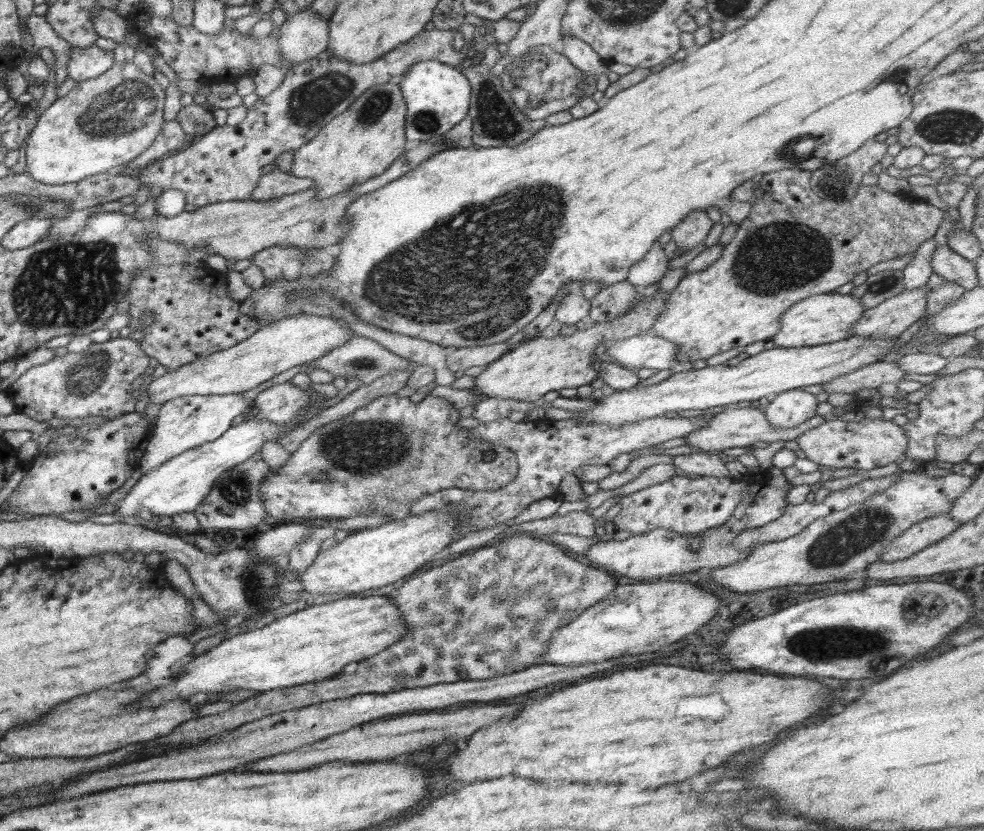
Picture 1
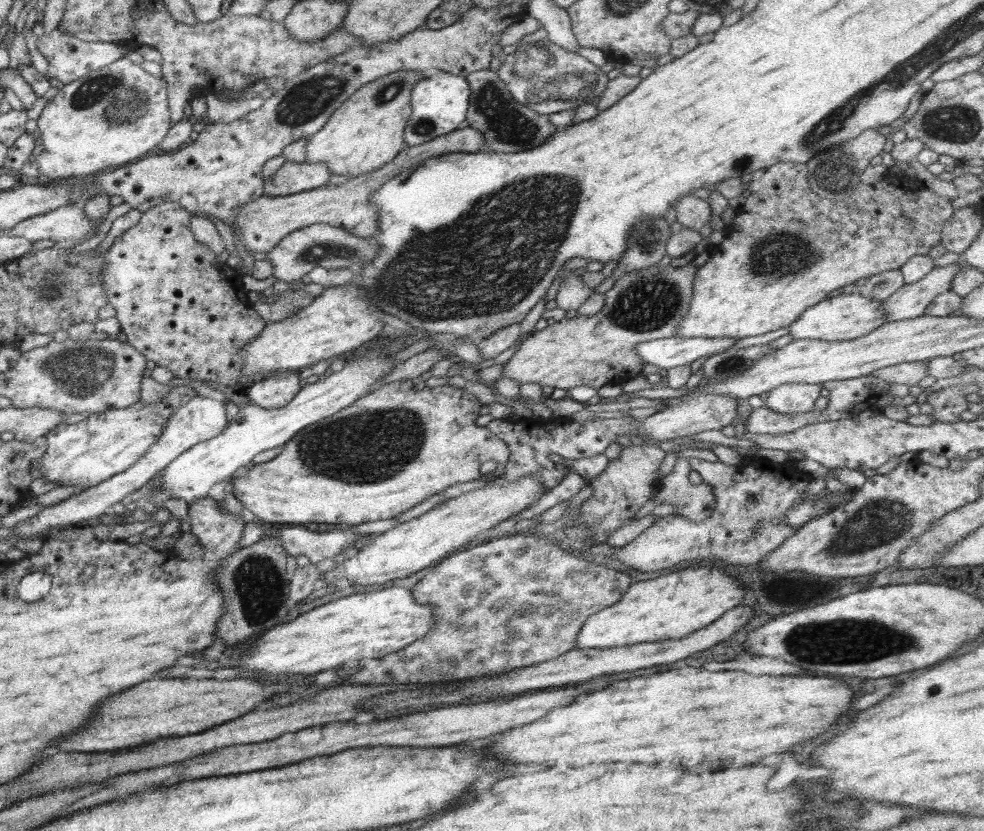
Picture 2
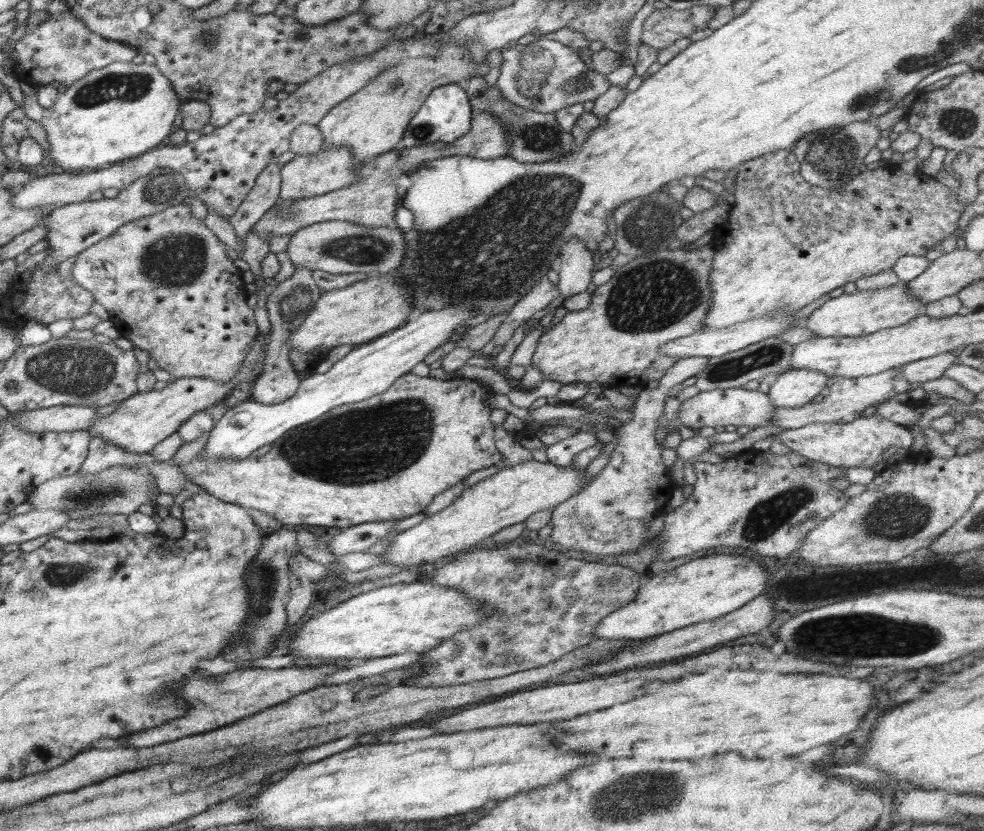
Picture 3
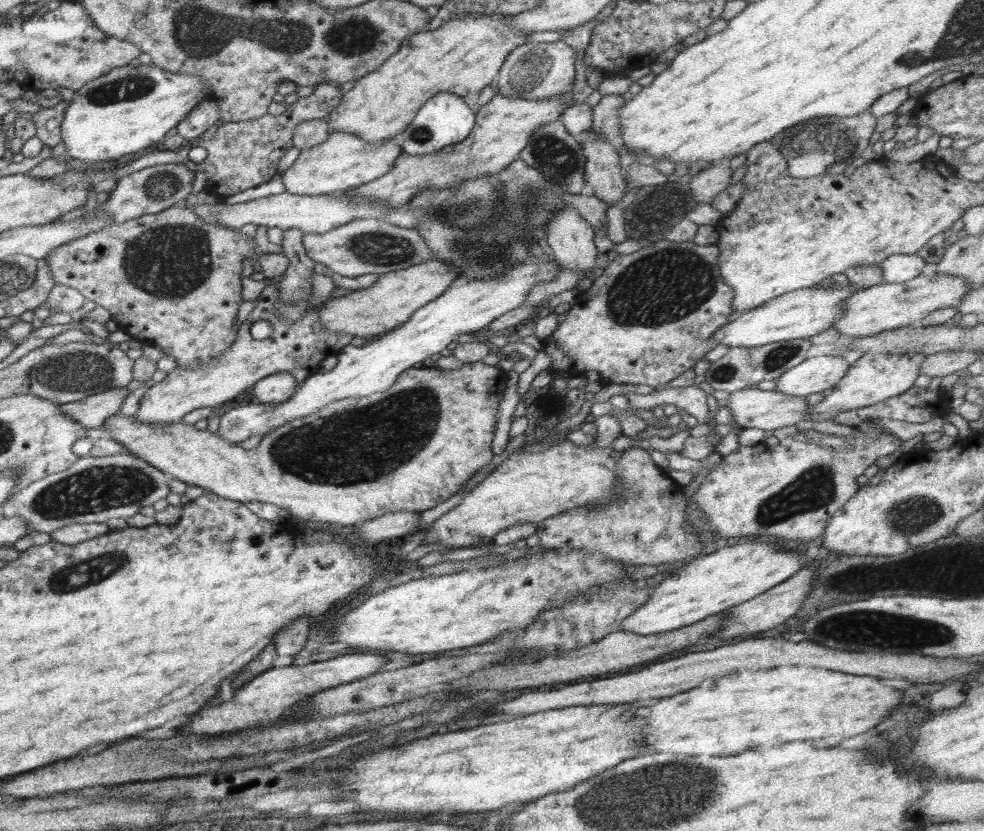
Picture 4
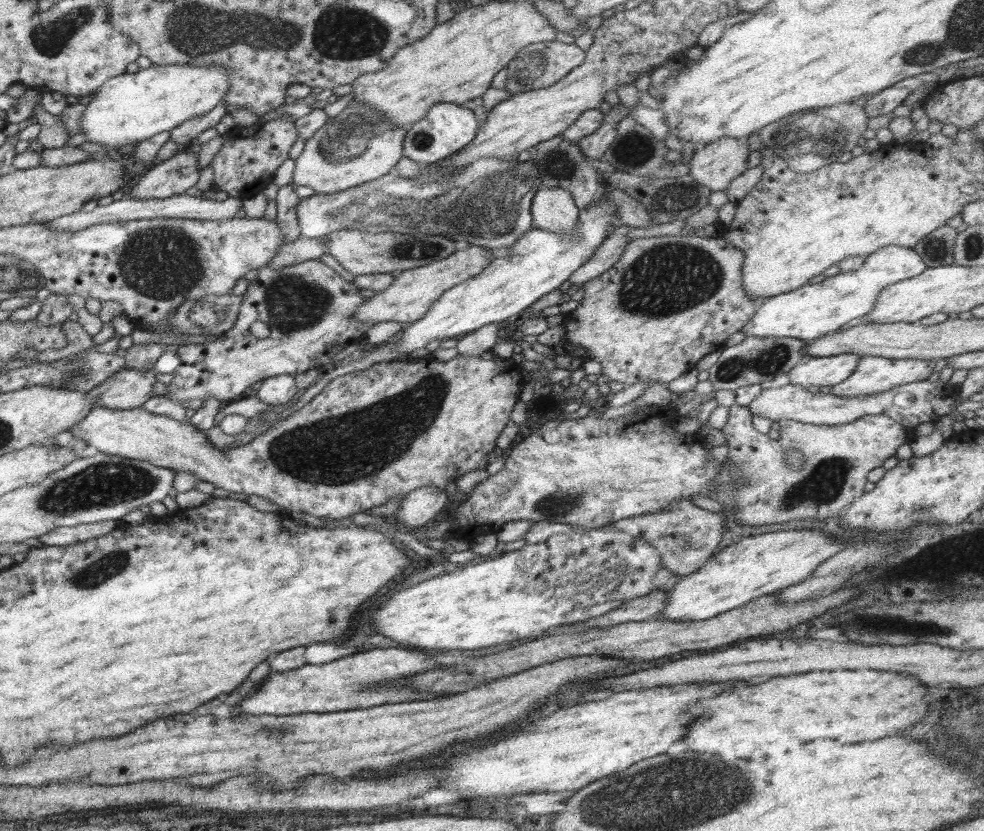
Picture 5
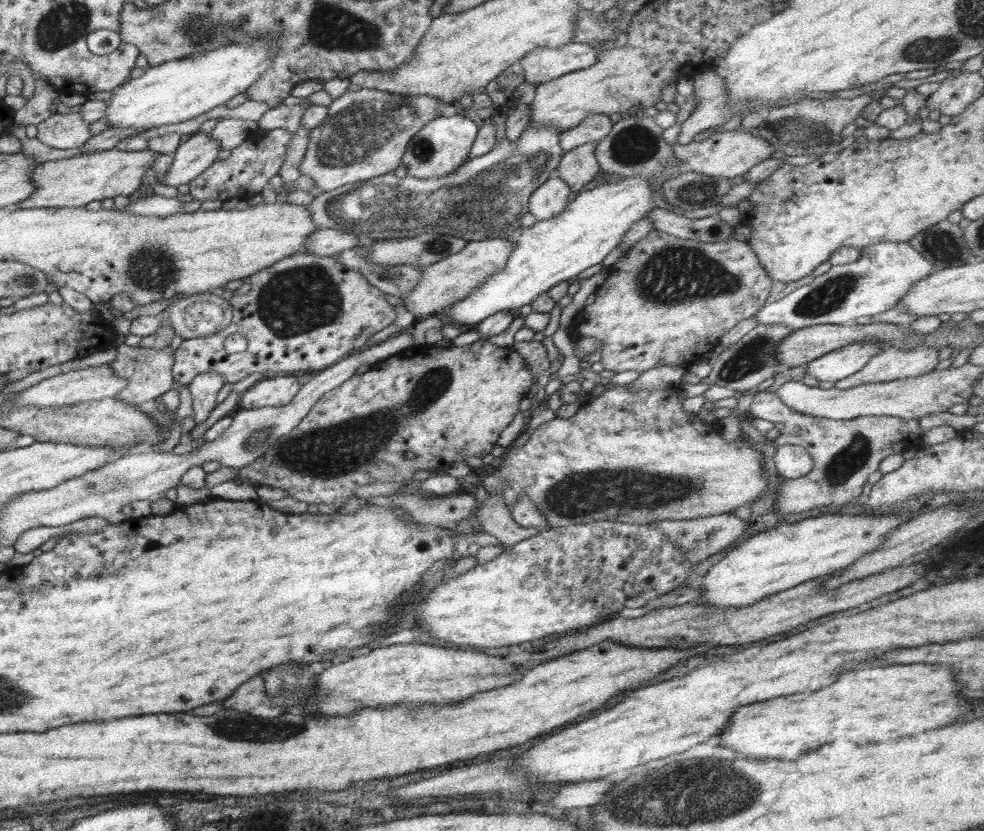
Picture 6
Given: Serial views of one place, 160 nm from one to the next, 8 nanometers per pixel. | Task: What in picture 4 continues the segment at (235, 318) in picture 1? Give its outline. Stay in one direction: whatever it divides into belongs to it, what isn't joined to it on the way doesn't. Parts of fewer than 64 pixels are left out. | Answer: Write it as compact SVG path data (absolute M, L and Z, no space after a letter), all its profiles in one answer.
M168 207L162 212L149 214L126 221L122 224L108 225L98 232L88 233L88 236L74 239L68 243L58 246L48 254L48 263L50 263L50 273L55 284L63 284L70 288L75 288L85 297L86 301L92 301L98 306L106 308L110 312L112 319L120 329L125 330L132 338L136 338L145 344L154 344L161 346L166 355L176 360L176 366L180 368L196 368L196 366L206 366L210 364L213 358L219 357L225 350L230 348L238 332L236 325L236 315L242 301L241 273L242 261L251 258L254 252L255 242L248 240L247 237L240 233L239 230L219 227L218 225L204 222L191 208Z

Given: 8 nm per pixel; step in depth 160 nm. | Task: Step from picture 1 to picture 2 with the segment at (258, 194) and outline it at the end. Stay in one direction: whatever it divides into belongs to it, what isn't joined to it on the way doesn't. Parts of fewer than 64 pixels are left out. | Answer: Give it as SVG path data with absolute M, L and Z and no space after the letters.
M286 161L263 185L264 195L288 196L324 186L333 174L324 163Z

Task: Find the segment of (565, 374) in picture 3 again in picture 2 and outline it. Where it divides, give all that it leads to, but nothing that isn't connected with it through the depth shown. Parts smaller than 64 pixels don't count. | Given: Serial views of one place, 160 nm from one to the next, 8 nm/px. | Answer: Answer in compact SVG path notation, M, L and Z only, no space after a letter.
M694 263L686 266L658 268L658 265L636 272L627 272L617 280L613 288L604 292L606 304L604 308L592 316L579 316L571 319L560 319L534 333L521 342L518 351L503 364L500 378L509 377L516 380L519 386L527 382L536 382L540 386L552 386L568 390L574 386L590 386L600 388L606 383L621 385L629 378L642 374L645 363L635 351L635 345L647 340L670 338L675 335L677 326L686 318L692 301L692 289L697 267Z

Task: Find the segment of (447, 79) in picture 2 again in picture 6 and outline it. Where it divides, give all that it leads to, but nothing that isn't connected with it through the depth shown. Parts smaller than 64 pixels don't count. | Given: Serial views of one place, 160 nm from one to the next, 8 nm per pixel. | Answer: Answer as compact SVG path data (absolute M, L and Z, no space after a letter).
M453 110L425 124L409 141L402 163L407 164L407 174L414 178L440 178L454 174L468 159L474 144L478 126L466 115L458 115Z

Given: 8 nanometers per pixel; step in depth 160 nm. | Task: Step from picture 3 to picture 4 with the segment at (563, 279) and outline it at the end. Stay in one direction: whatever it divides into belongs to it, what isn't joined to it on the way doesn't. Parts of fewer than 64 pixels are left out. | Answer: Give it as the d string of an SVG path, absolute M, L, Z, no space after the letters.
M571 206L560 209L549 218L546 242L561 269L585 275L594 271L599 254L594 243L595 232Z

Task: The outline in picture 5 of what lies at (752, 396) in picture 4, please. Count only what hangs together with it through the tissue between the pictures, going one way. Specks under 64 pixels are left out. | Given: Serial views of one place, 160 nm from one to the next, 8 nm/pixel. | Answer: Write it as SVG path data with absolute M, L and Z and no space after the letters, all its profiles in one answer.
M924 379L901 384L878 394L851 397L812 393L807 388L789 383L777 388L771 386L762 389L760 395L747 407L753 416L768 417L774 422L786 419L806 424L836 426L854 422L864 415L886 415L905 428L914 428L921 422L936 422L939 417L949 414L961 400L959 389L960 387L945 383L942 379L935 382Z

